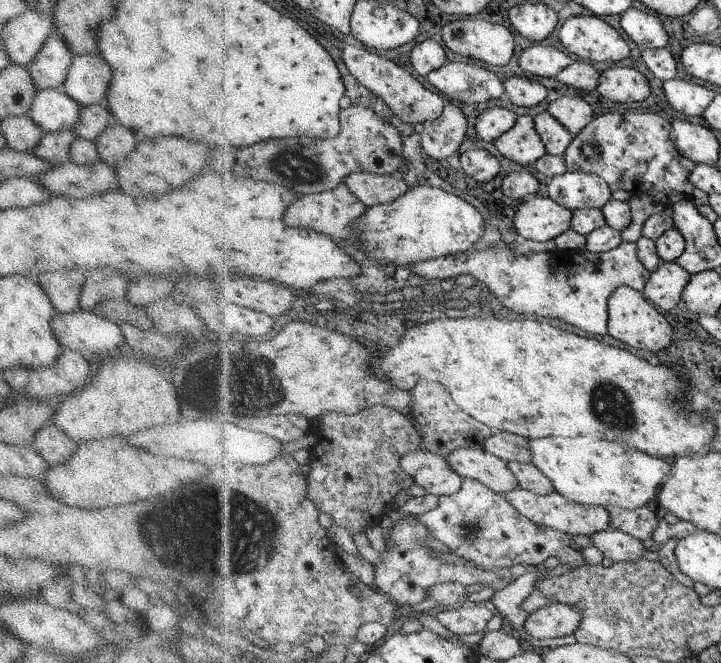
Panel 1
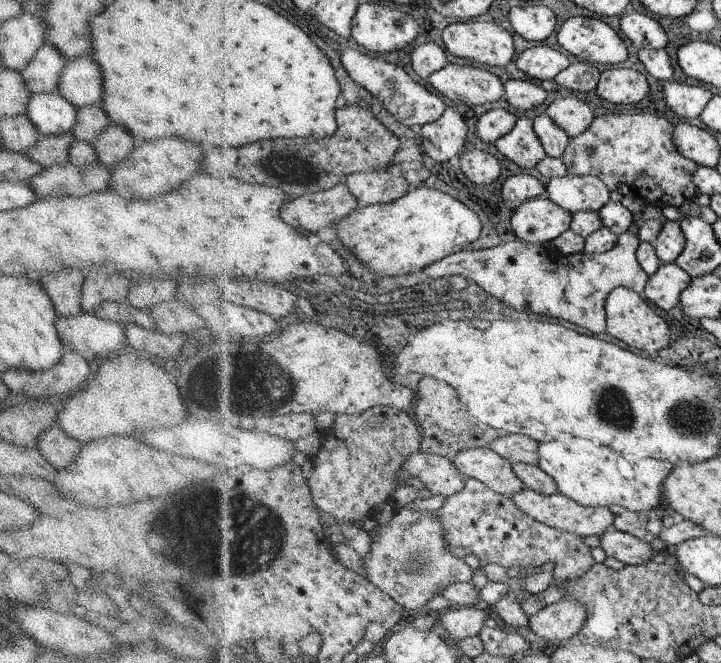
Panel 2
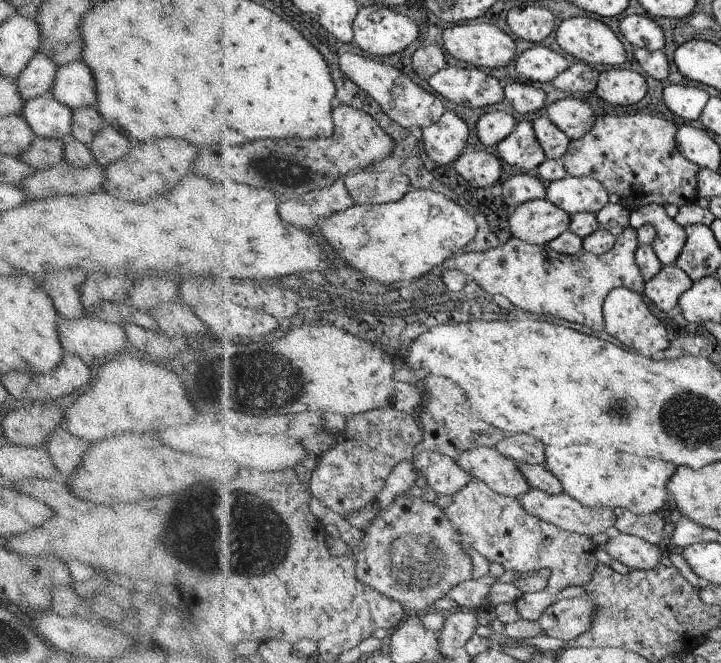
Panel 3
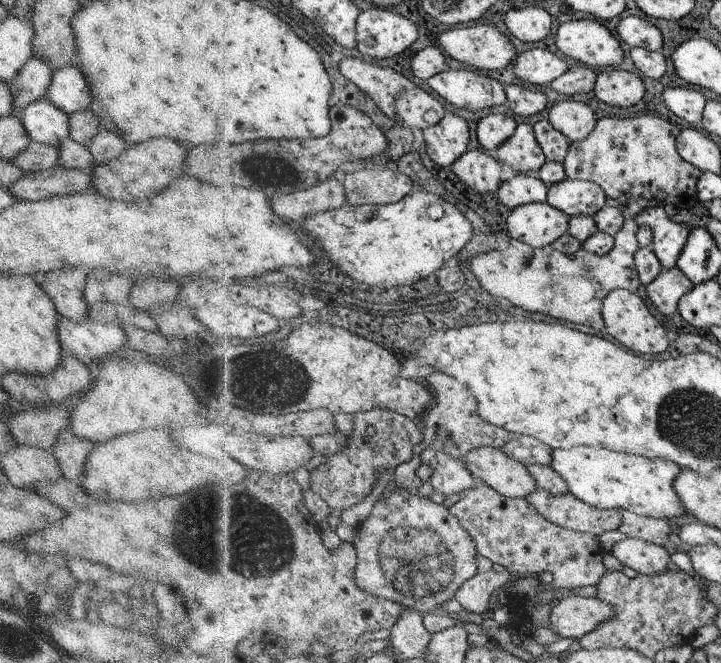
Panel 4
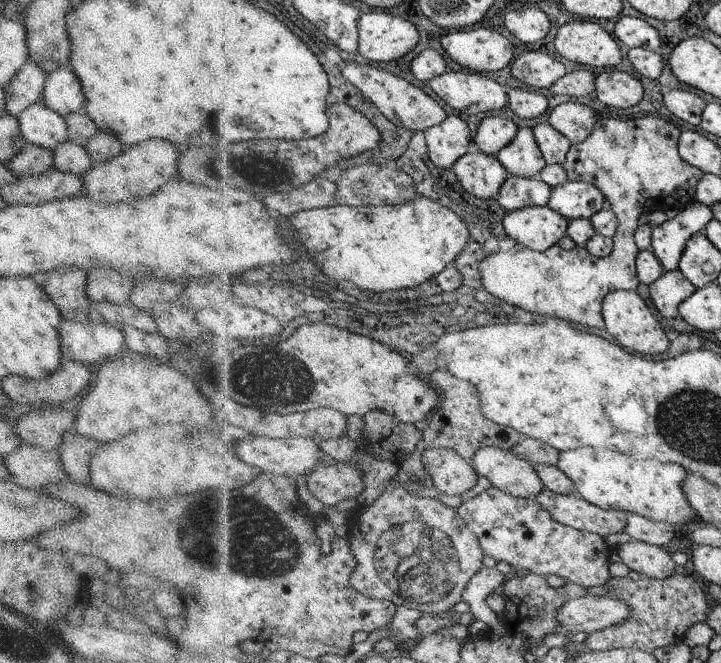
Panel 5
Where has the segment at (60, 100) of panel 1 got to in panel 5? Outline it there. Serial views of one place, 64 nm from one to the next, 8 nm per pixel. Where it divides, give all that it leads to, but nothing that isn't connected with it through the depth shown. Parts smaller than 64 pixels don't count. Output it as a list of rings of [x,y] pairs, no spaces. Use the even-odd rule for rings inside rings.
[[[40,100],[26,108],[17,118],[20,123],[20,134],[27,143],[54,150],[57,144],[67,140],[68,125],[58,112],[44,106]]]

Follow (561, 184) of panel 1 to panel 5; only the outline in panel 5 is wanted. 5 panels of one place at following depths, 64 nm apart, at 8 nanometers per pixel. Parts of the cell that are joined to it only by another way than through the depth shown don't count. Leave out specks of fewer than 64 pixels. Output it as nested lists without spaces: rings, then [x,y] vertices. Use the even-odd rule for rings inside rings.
[[[567,181],[552,189],[548,206],[568,220],[589,219],[604,208],[602,192],[584,181]]]

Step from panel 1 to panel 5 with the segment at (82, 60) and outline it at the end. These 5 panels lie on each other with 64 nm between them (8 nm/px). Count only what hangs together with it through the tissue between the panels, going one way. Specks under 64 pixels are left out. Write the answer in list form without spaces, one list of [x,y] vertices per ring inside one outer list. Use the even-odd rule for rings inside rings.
[[[68,66],[47,74],[41,98],[44,106],[63,117],[86,108],[86,95],[81,82]]]

